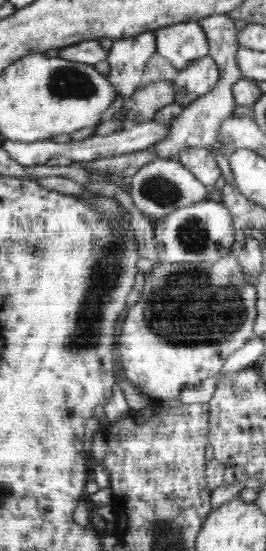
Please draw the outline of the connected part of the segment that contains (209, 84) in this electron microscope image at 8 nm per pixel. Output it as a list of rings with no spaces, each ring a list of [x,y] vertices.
[[[209,55],[197,58],[187,68],[177,72],[177,78],[173,80],[174,102],[187,106],[213,90],[217,82],[219,82],[219,67],[213,58]]]

